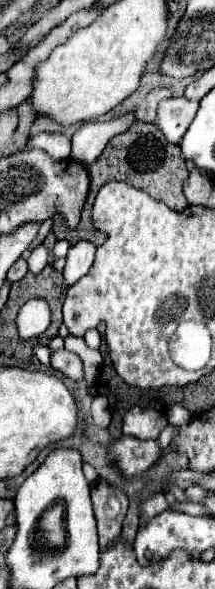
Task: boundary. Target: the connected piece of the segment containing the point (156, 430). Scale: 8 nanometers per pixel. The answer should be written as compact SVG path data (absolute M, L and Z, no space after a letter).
M133 406L123 418L123 434L139 440L157 438L165 426L167 426L167 418L151 408Z

